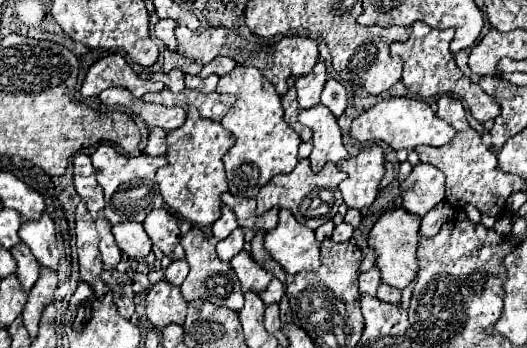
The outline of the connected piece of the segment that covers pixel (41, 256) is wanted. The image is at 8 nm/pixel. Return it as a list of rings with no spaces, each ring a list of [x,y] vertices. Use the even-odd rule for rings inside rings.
[[[46,213],[36,223],[28,223],[28,221],[22,223],[18,235],[30,247],[40,267],[58,271],[58,247],[56,247],[54,223]]]

